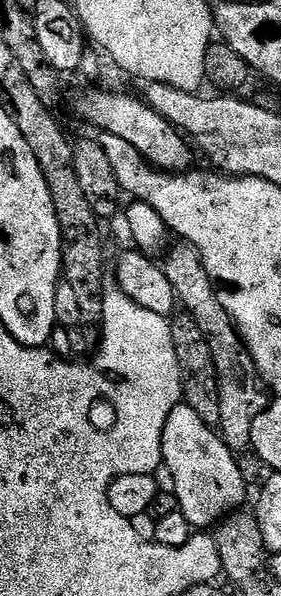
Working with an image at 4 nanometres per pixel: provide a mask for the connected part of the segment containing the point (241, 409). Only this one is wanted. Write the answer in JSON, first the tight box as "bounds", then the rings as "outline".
{"bounds":[161,242,263,453],"outline":[[[175,242],[166,252],[161,268],[168,277],[168,282],[171,283],[179,304],[192,316],[196,325],[200,325],[200,333],[204,333],[212,349],[212,361],[216,361],[216,377],[220,385],[218,427],[222,440],[235,453],[249,451],[252,441],[252,421],[257,417],[263,403],[261,397],[258,396],[260,376],[253,359],[246,352],[246,344],[242,336],[238,334],[238,328],[235,327],[232,317],[228,317],[224,305],[220,305],[220,297],[215,293],[214,284],[206,275],[200,253],[191,243]]]}

